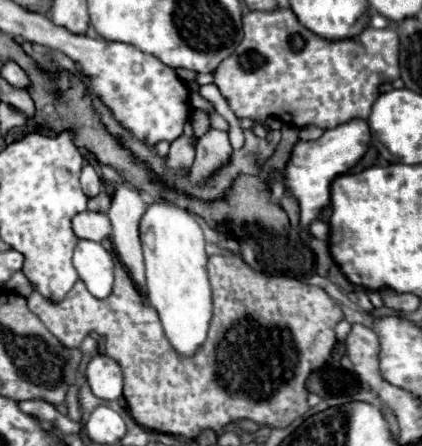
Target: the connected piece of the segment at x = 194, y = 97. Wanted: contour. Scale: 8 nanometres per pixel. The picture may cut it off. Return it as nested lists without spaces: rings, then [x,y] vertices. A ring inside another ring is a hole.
[[[191,92],[189,96],[189,103],[192,108],[200,109],[205,112],[213,111],[212,105],[199,95],[198,92]]]

